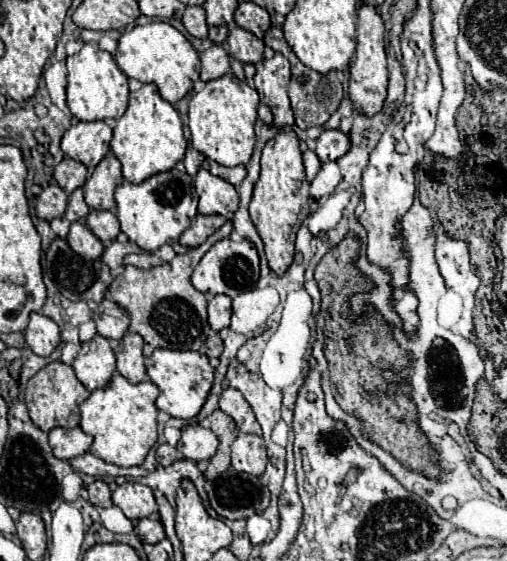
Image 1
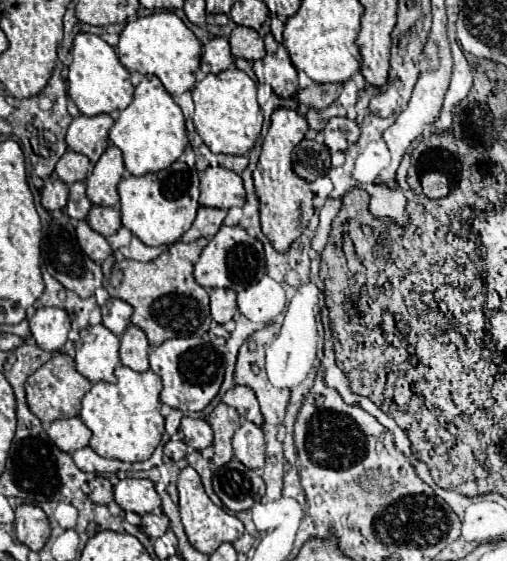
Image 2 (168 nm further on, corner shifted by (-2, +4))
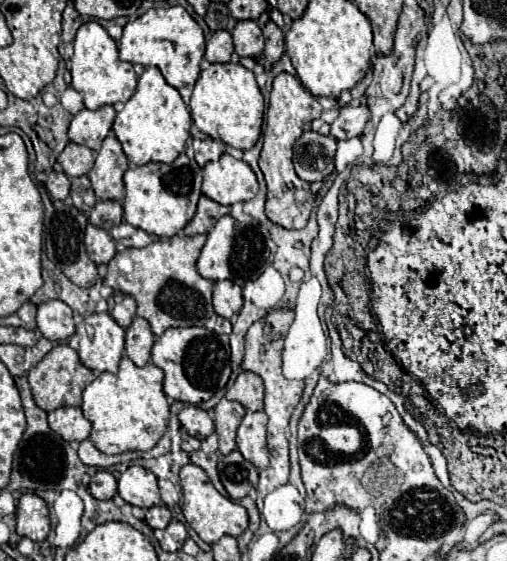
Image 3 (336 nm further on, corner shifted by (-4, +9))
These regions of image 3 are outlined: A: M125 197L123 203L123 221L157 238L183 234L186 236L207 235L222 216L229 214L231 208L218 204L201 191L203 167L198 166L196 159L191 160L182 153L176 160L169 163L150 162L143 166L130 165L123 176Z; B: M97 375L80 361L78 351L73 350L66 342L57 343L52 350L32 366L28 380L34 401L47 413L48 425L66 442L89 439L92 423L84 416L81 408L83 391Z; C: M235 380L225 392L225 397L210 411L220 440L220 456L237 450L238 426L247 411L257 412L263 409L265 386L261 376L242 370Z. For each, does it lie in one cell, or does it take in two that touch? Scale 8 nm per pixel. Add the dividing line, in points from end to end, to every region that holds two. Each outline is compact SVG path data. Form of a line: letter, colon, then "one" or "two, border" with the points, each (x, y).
A: two, border (203, 193), (197, 200), (193, 216), (182, 229), (182, 233)
B: two, border (78, 407), (67, 405), (57, 407), (47, 413)
C: two, border (225, 396), (227, 399), (237, 401), (246, 411)

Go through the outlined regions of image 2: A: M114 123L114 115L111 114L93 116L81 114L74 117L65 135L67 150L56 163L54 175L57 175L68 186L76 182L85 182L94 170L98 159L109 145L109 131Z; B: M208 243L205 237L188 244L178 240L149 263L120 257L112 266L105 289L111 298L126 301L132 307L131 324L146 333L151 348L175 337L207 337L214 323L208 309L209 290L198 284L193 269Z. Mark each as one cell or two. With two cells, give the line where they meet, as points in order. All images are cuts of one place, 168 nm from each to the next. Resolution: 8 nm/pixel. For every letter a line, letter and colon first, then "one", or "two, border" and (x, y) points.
A: two, border (67, 148), (81, 152), (93, 166)
B: one

